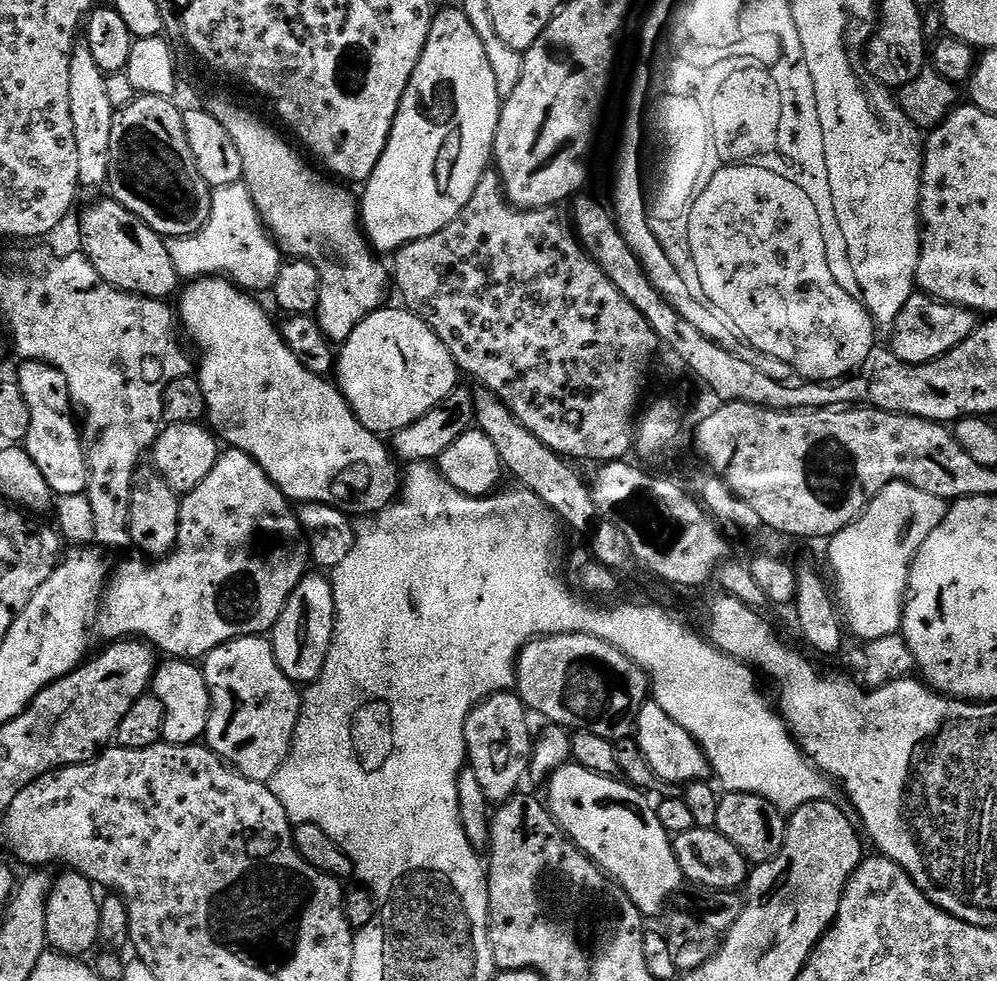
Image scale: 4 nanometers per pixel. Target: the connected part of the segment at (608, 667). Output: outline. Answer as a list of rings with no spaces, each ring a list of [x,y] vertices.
[[[558,634],[557,636],[538,636],[536,639],[522,649],[516,661],[516,683],[515,691],[518,693],[520,701],[523,702],[525,709],[529,713],[537,712],[549,724],[557,724],[559,728],[571,730],[572,732],[593,732],[598,734],[598,738],[606,738],[610,741],[627,740],[633,735],[636,719],[640,713],[640,707],[646,703],[650,696],[650,681],[641,668],[637,667],[622,650],[610,646],[610,642],[602,642],[602,638],[594,638],[590,634]]]

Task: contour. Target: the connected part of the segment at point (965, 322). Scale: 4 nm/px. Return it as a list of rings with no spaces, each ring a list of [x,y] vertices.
[[[914,294],[902,306],[902,314],[892,327],[890,337],[890,351],[898,359],[907,364],[921,364],[930,362],[958,346],[976,329],[978,323],[977,313],[969,308],[959,308],[957,304],[942,304],[923,294]]]

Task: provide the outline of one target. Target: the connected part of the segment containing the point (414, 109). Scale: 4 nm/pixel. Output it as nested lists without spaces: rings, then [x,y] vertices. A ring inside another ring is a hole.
[[[459,7],[444,8],[441,12],[439,9],[433,15],[428,41],[422,50],[422,58],[406,86],[406,94],[402,98],[400,109],[394,118],[394,126],[392,127],[390,138],[386,142],[386,150],[382,154],[374,174],[363,185],[364,197],[361,195],[358,200],[360,223],[364,229],[364,235],[367,236],[368,243],[372,245],[377,253],[385,254],[384,252],[388,252],[388,254],[395,254],[399,248],[405,248],[406,245],[418,238],[426,238],[430,234],[438,234],[438,230],[442,230],[447,224],[454,222],[454,218],[458,218],[458,214],[462,214],[462,210],[466,206],[466,202],[470,202],[478,182],[484,177],[484,173],[489,171],[490,165],[493,163],[501,107],[502,97],[496,86],[496,79],[490,62],[484,53],[484,43],[476,28],[472,25],[466,13]]]

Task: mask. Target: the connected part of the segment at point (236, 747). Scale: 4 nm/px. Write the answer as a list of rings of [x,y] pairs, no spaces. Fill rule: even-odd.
[[[240,636],[208,653],[202,660],[202,671],[210,694],[210,714],[203,734],[207,747],[218,754],[225,764],[241,772],[248,780],[271,781],[278,766],[282,766],[292,748],[296,723],[300,717],[301,693],[297,685],[282,674],[274,658],[271,639],[259,636]]]

